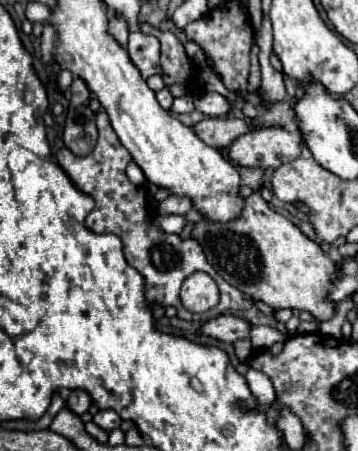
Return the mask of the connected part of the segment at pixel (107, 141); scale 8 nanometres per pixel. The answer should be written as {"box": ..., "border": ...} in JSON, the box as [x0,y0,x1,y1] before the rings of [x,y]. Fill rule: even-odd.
{"box":[55,110,253,322],"border":[[[105,110],[97,112],[97,128],[99,128],[99,140],[97,140],[95,150],[89,156],[77,158],[67,148],[61,148],[55,158],[57,158],[57,164],[63,168],[63,172],[69,176],[69,180],[75,184],[75,188],[81,190],[83,194],[89,194],[95,200],[95,208],[85,218],[85,226],[91,232],[97,232],[97,234],[111,232],[121,238],[127,262],[145,280],[147,302],[161,304],[161,306],[177,306],[181,320],[195,320],[195,322],[205,322],[205,320],[211,320],[211,318],[225,314],[225,312],[251,308],[253,302],[249,298],[245,298],[237,288],[227,284],[215,272],[215,268],[211,268],[211,264],[207,264],[207,258],[205,258],[199,242],[195,242],[191,238],[181,240],[177,234],[165,234],[159,230],[159,226],[153,224],[153,216],[147,208],[147,190],[143,186],[131,184],[131,180],[127,178],[125,168],[131,162],[131,154],[119,142]],[[197,270],[207,272],[217,282],[219,292],[221,292],[219,304],[207,312],[201,312],[201,314],[185,310],[181,304],[181,298],[179,298],[179,290],[181,290],[183,280]]]}

